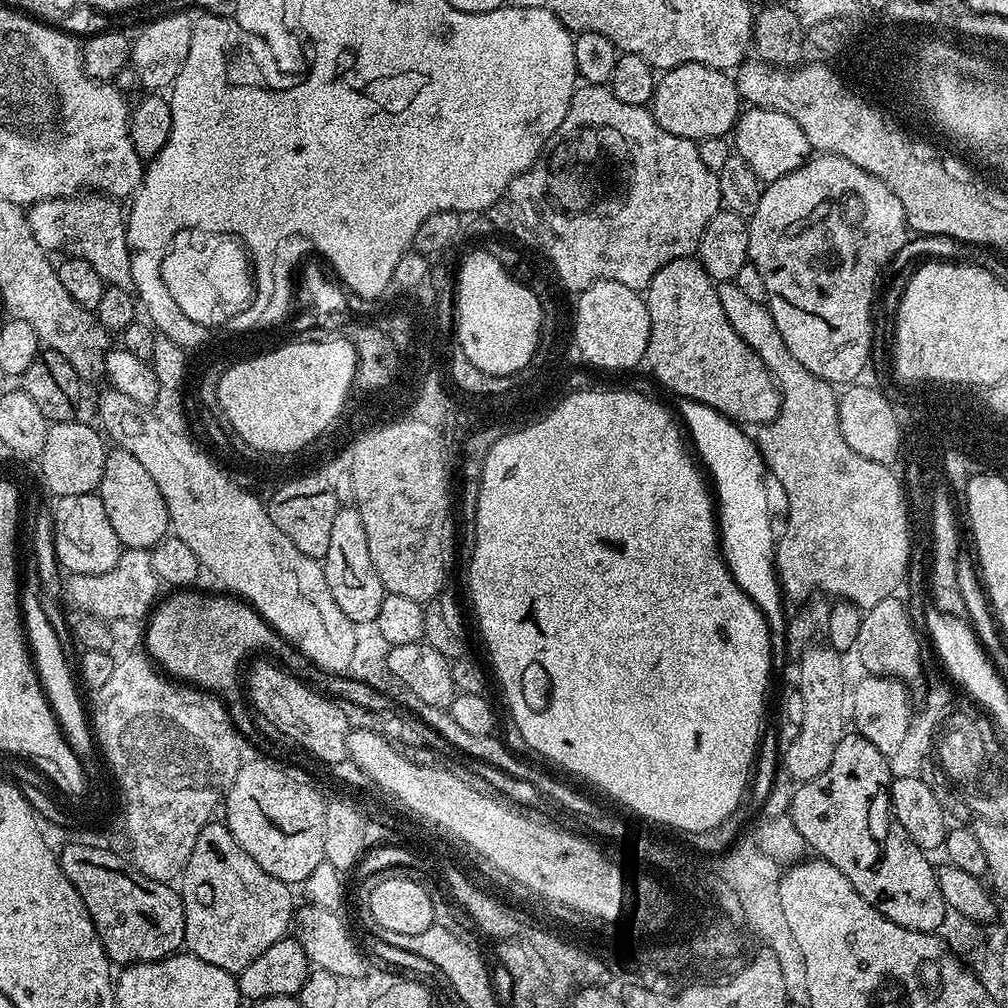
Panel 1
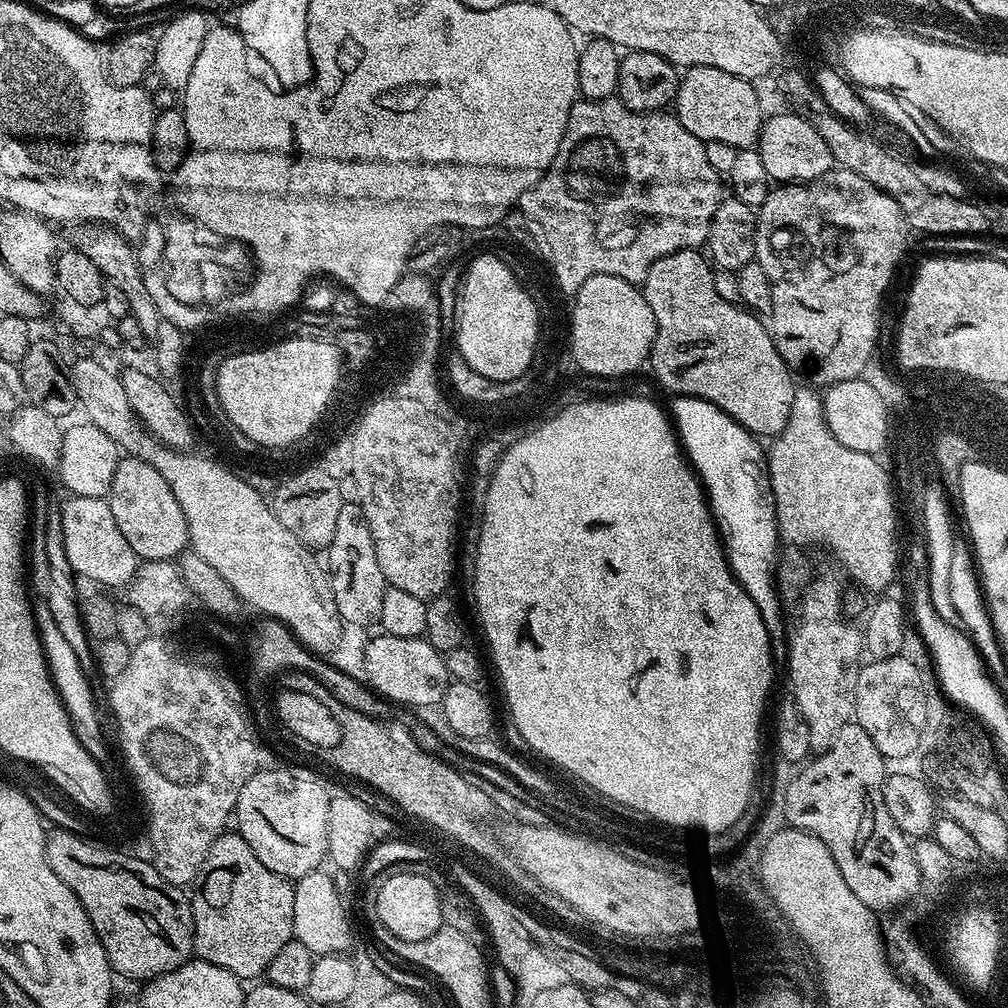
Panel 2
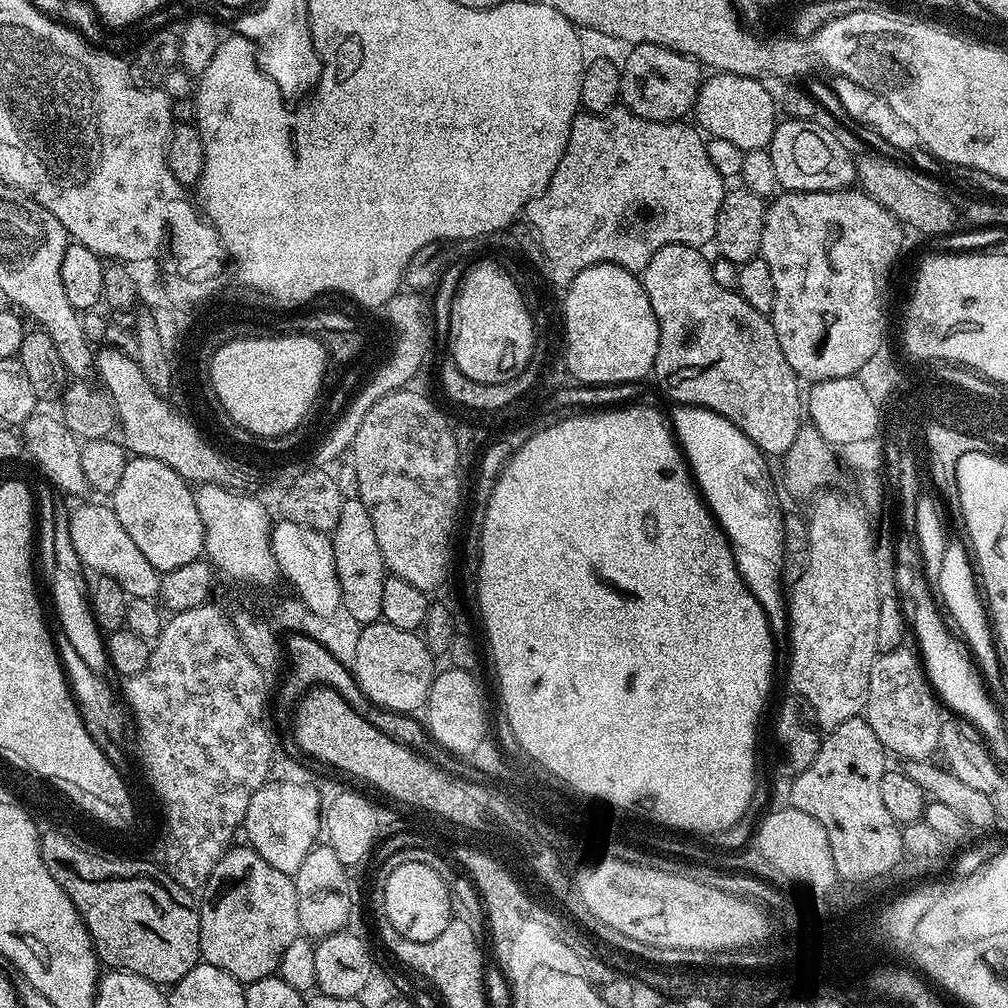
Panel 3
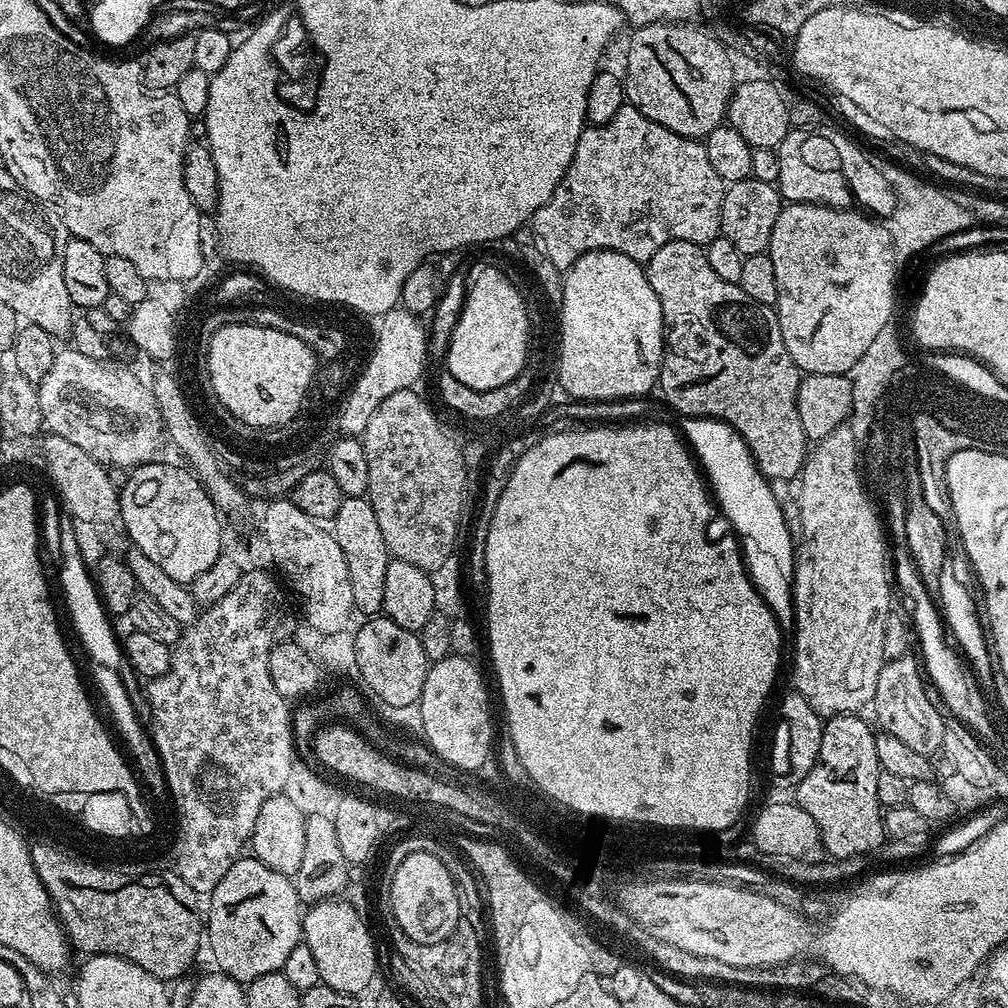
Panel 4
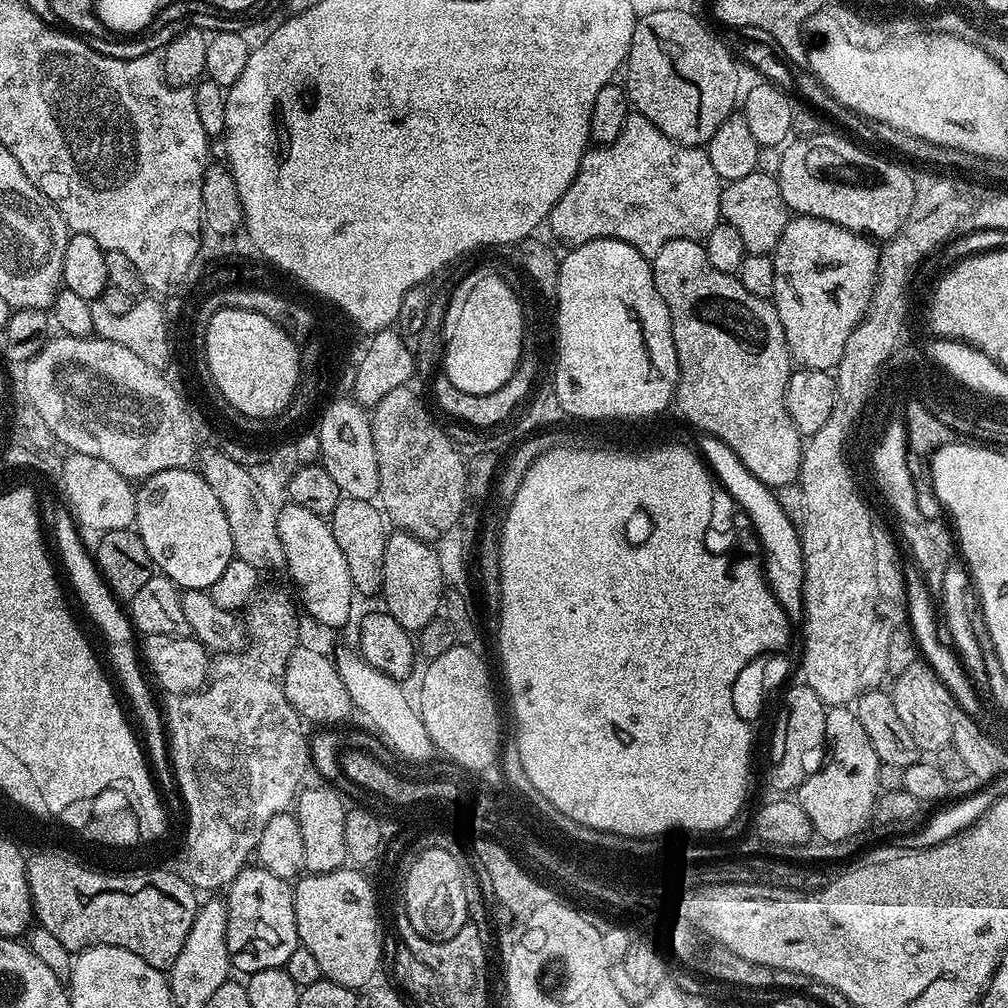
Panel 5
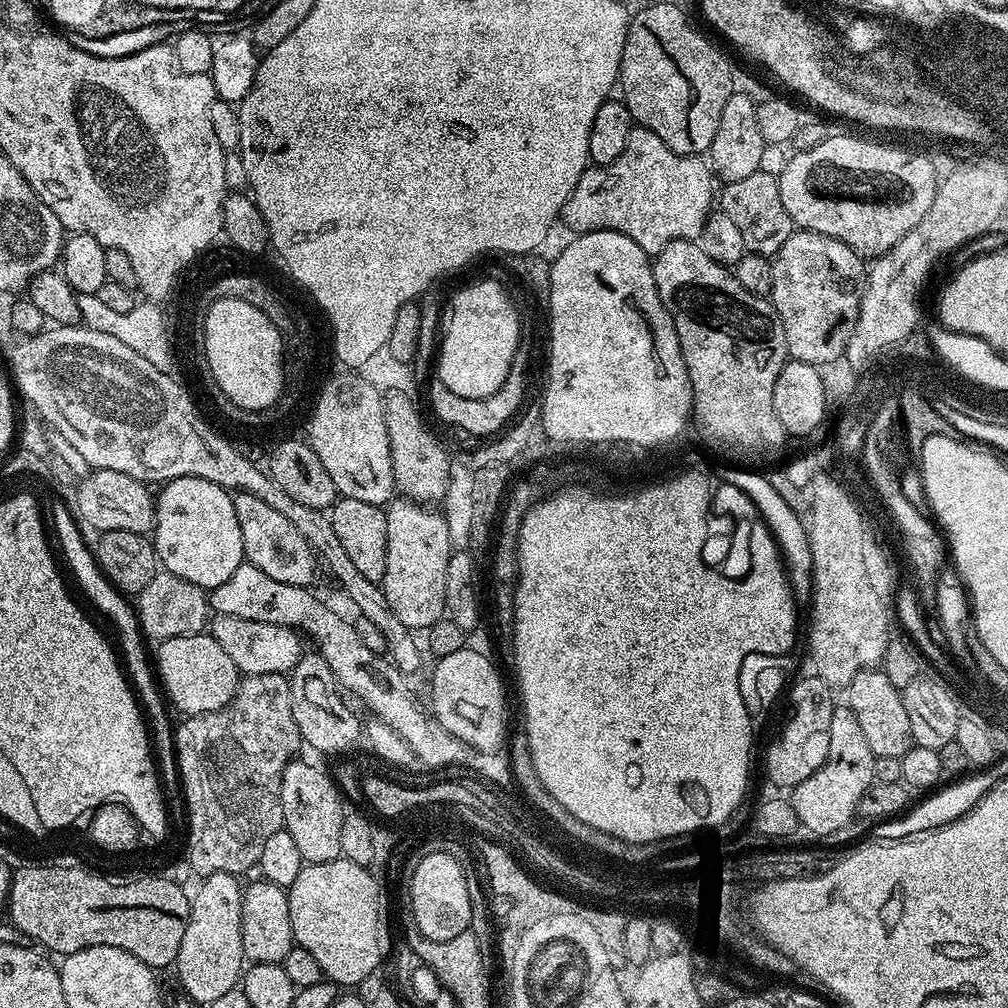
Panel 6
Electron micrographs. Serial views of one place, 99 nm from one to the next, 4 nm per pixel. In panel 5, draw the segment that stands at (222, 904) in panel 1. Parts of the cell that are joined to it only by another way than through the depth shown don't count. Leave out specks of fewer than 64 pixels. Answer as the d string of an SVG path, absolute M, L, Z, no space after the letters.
M246 866L235 876L226 889L226 950L229 951L229 962L236 972L251 974L258 970L274 970L282 968L284 963L300 947L298 938L298 922L294 918L293 885L289 881L278 878L278 874L270 874L270 870L259 866Z

